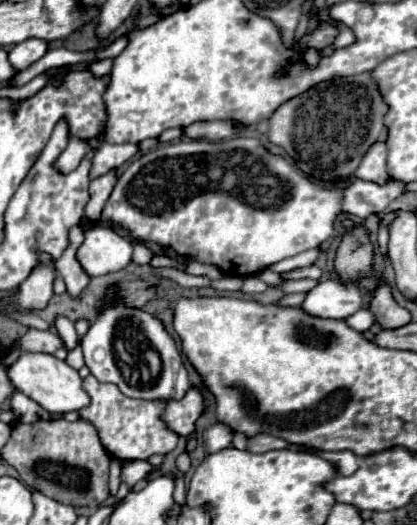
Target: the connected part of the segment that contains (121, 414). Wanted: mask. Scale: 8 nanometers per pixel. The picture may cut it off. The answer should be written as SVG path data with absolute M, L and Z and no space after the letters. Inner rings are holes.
M93 375L83 379L83 389L91 397L91 405L81 409L81 419L91 421L101 437L103 447L115 459L149 459L155 453L169 453L177 445L177 435L161 421L165 401L143 401L125 397L117 385L99 383Z

